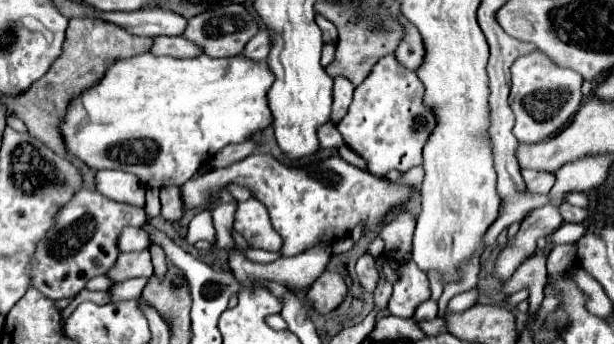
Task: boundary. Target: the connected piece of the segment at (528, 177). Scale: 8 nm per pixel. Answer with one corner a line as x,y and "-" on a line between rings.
524,169
522,177
524,177
526,189
530,193
550,193
550,189
554,185
554,175
548,175
548,173
542,173
542,171

